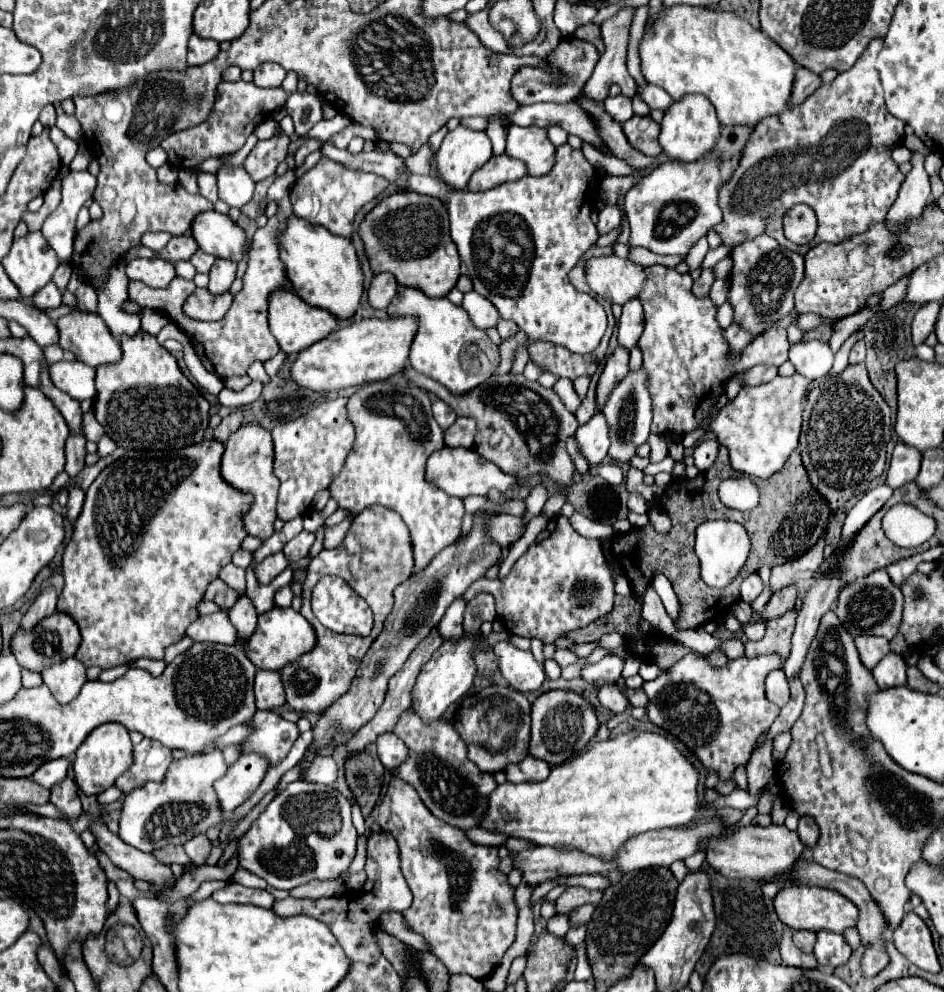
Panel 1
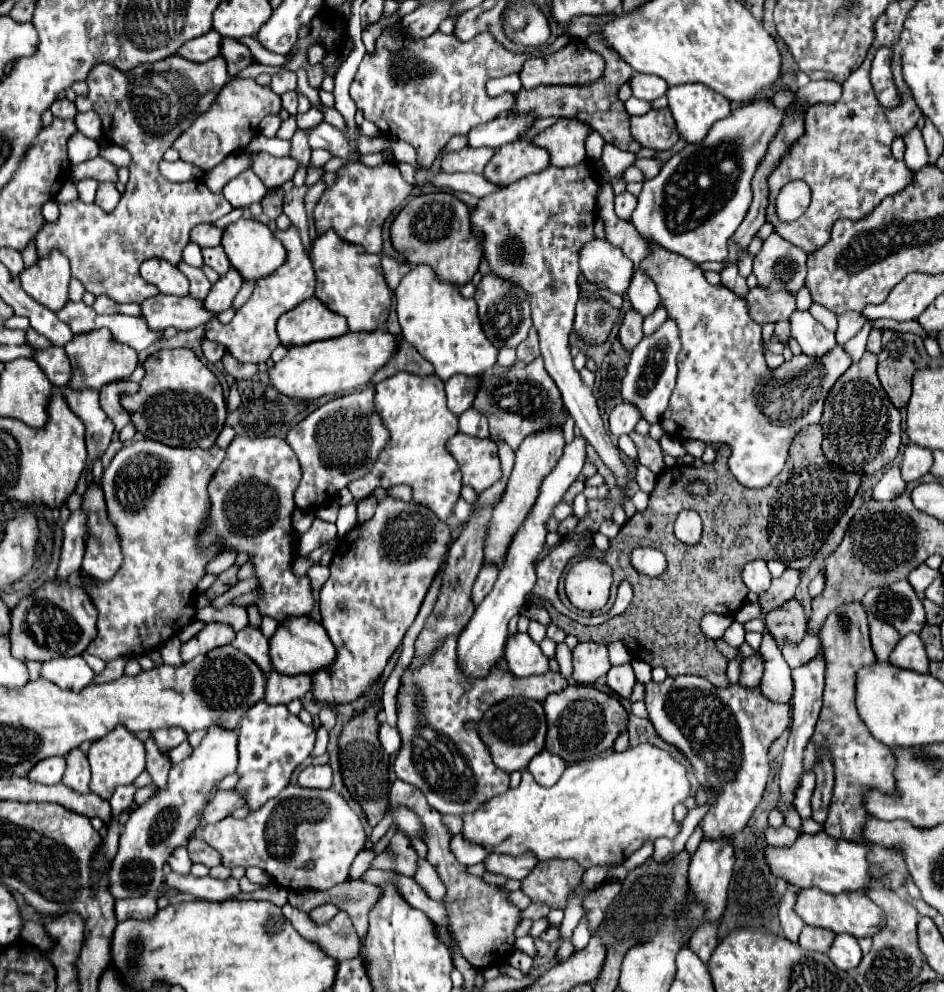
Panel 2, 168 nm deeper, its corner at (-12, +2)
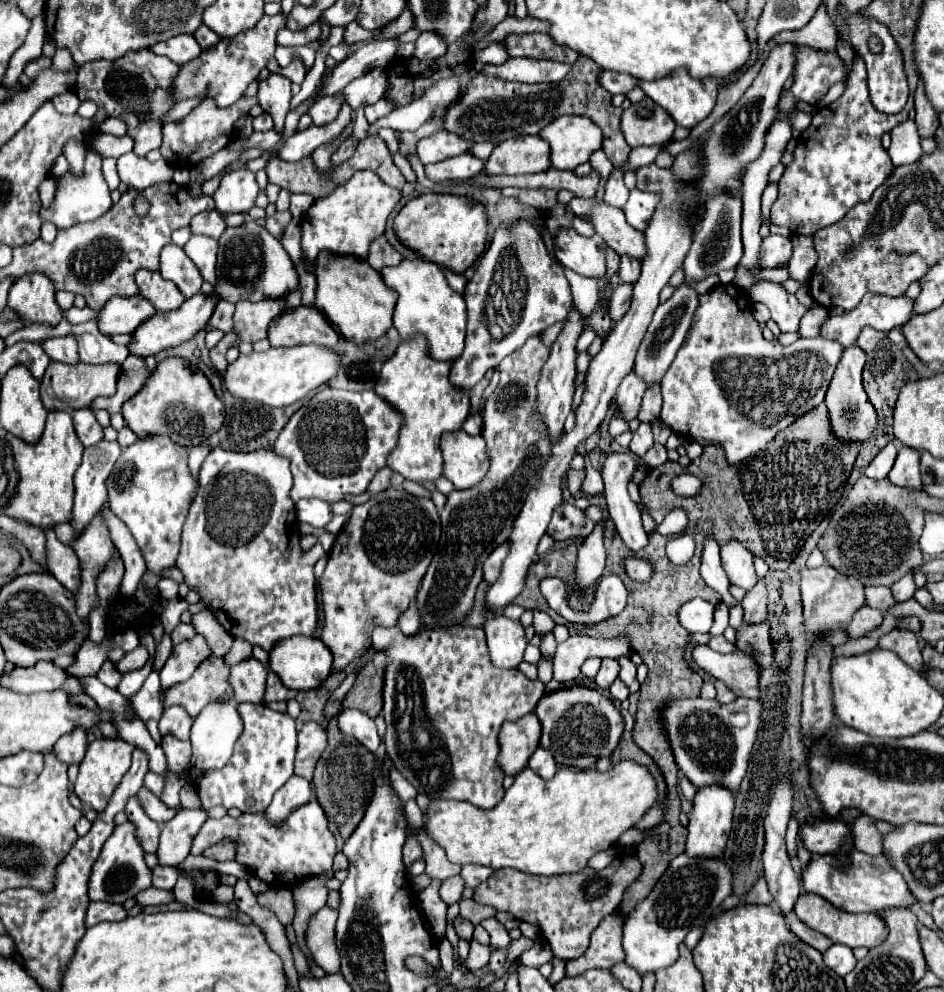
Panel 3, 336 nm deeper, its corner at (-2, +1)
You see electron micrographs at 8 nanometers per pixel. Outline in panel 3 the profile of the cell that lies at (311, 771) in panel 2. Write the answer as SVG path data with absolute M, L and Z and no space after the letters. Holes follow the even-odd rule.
M292 775L276 793L266 809L266 817L274 823L282 821L294 807L300 807L302 803L308 803L312 797L312 783L306 781L304 777Z

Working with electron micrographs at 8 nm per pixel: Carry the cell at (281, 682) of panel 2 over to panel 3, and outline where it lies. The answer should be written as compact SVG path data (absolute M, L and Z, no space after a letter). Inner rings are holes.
M272 671L268 673L268 681L266 681L266 693L264 693L264 703L270 701L290 701L298 695L298 691L288 689L282 685L282 681L278 679L278 675L274 675Z

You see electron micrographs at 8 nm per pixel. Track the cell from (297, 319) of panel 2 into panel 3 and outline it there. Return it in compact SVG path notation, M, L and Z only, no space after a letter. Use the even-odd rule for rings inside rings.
M300 305L272 319L268 341L272 347L294 347L306 343L334 347L340 341L340 335L318 309Z

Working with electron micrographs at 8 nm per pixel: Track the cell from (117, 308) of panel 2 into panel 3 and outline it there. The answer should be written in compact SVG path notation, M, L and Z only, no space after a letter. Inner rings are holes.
M70 307L68 311L64 311L64 317L70 317L70 321L72 321L74 325L86 323L86 321L90 321L90 319L96 319L96 315L98 315L98 311L92 311L90 307L84 307L84 309Z

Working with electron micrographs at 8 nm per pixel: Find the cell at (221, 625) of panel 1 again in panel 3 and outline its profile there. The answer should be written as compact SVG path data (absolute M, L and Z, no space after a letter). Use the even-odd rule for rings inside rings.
M194 635L188 641L182 641L178 645L174 645L172 655L168 657L166 665L160 671L160 683L162 689L172 687L180 681L186 681L192 677L192 673L196 671L196 667L210 657L210 647L208 641L202 635Z

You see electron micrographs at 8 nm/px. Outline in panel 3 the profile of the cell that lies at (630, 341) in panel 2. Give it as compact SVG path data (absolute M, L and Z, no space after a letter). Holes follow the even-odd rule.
M620 283L612 293L612 299L608 305L608 315L612 321L620 321L626 315L630 307L630 299L632 299L632 287L626 283Z

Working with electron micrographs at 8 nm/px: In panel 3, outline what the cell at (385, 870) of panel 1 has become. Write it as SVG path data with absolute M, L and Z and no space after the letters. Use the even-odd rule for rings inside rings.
M322 907L308 923L306 945L312 951L314 961L326 973L340 971L340 955L336 949L336 919L338 913L330 907Z

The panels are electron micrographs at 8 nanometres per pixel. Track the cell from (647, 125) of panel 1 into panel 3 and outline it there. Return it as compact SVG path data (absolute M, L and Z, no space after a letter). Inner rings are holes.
M652 99L632 103L622 113L622 133L630 147L664 145L672 139L676 123Z

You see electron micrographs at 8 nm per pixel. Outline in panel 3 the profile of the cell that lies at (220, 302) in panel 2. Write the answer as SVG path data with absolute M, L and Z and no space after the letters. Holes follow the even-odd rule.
M196 293L194 297L186 299L178 309L158 313L154 319L148 319L146 323L142 323L142 327L138 327L138 331L134 331L134 339L128 345L130 353L138 355L138 357L148 357L148 355L154 355L154 353L158 353L162 349L176 347L176 345L180 345L184 341L190 341L202 327L206 327L208 319L212 317L218 303L220 303L220 297L216 293L212 293L212 295Z

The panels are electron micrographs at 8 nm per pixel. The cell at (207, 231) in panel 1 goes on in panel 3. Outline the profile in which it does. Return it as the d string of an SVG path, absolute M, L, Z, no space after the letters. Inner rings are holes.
M248 221L248 227L226 227L218 239L218 263L216 263L218 283L214 291L226 301L242 299L264 299L288 295L298 285L298 273L290 255L284 251L280 241L268 233L260 223Z

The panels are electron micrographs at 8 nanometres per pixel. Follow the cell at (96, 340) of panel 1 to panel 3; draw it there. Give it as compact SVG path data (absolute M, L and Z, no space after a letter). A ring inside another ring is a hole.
M50 361L46 375L42 379L42 403L48 411L74 411L74 409L84 409L90 407L94 397L110 397L116 391L116 381L120 375L120 365L118 363L104 363L104 365L88 365L88 363L56 363Z

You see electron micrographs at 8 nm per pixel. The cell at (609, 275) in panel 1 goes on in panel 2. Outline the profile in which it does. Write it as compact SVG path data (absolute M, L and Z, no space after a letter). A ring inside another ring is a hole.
M594 238L580 248L580 272L598 288L622 294L630 286L634 264L620 248Z

